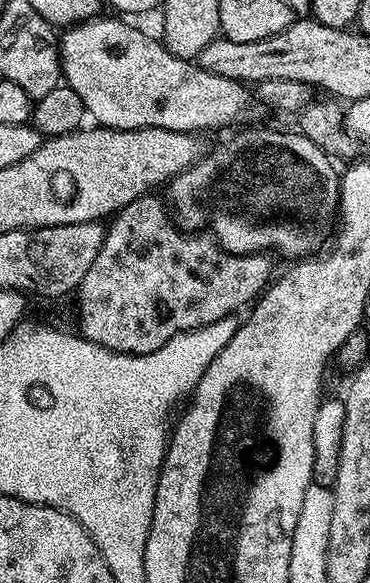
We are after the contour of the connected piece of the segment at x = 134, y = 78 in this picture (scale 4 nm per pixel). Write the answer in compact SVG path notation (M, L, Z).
M104 16L65 28L58 41L63 80L71 89L78 91L85 114L91 120L93 117L97 126L105 129L165 129L203 134L204 129L224 129L235 121L248 121L259 115L262 105L251 88L222 75L214 75L199 63L172 55L160 39L127 25L124 22L127 20Z

